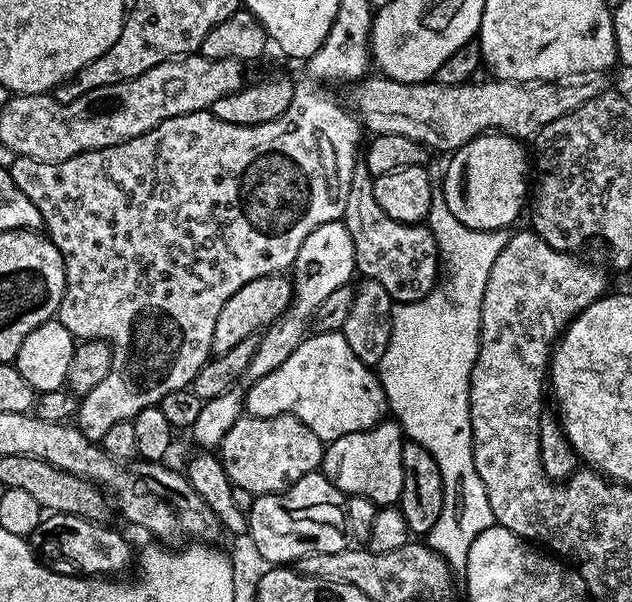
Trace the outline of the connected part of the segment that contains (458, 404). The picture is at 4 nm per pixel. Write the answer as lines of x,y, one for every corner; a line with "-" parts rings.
433,187
426,226
440,246
443,279
426,298
392,309
392,329
386,354
378,365
380,390
388,399
388,412
411,443
420,444
438,462
442,474
442,514
428,531
426,543
452,569
453,577
463,577
470,546
482,530
493,527
490,498
478,478
472,453
470,426
470,386
474,362
480,349
480,315
486,282
494,258
502,254
509,233
473,232
458,221
447,205
443,189

